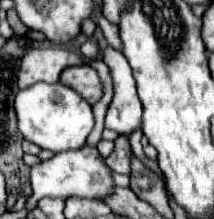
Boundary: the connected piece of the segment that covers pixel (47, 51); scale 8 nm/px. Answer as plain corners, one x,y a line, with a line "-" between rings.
36,48
28,50
22,58
22,66
18,70
18,86
26,88
36,82
56,84
60,72
68,66
82,64
82,58
74,52
66,52
62,48

